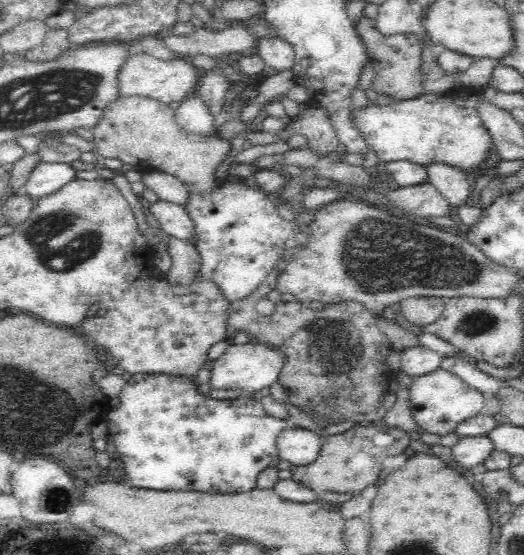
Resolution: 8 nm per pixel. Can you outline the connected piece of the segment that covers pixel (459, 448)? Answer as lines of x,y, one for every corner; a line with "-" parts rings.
490,435
460,437
459,442
452,446
455,460
467,468
483,464
494,449
495,444

